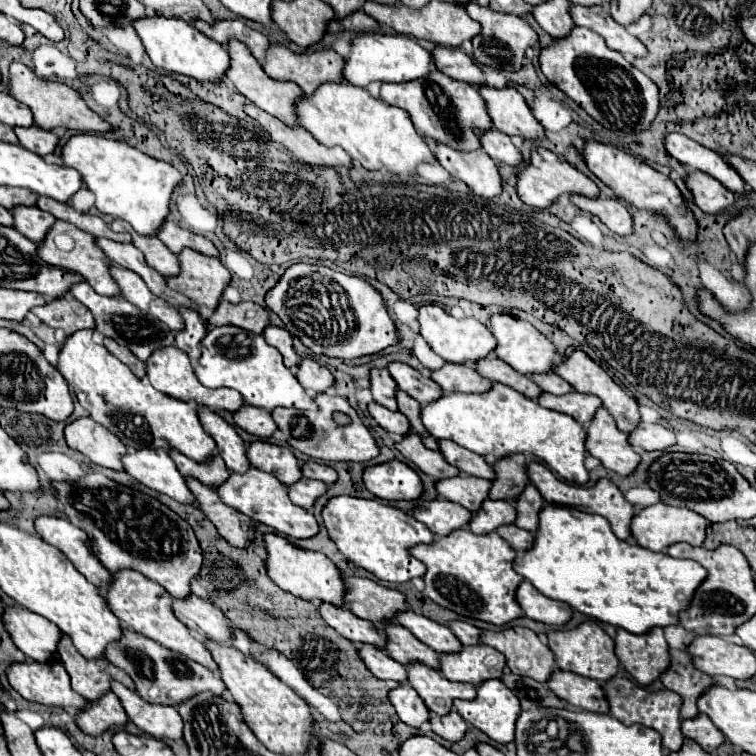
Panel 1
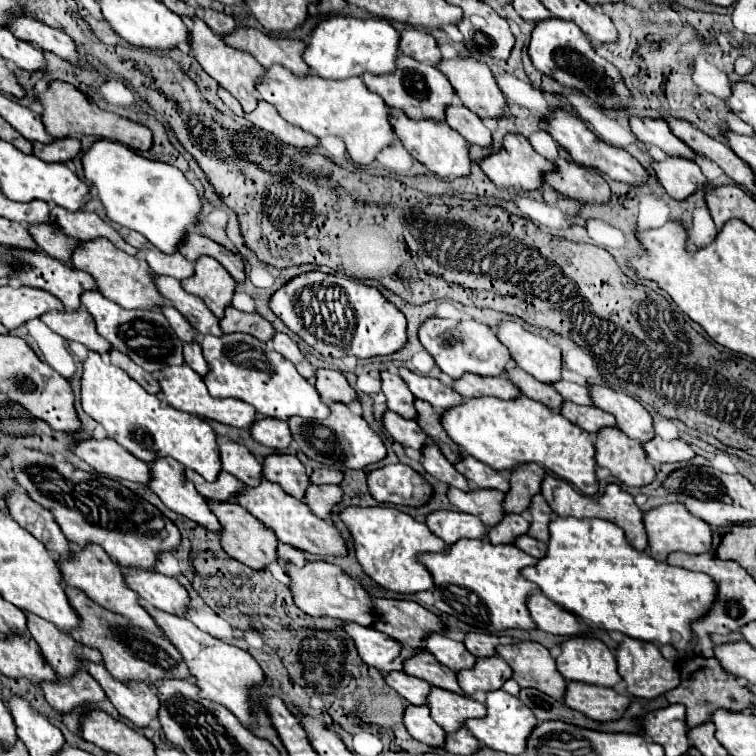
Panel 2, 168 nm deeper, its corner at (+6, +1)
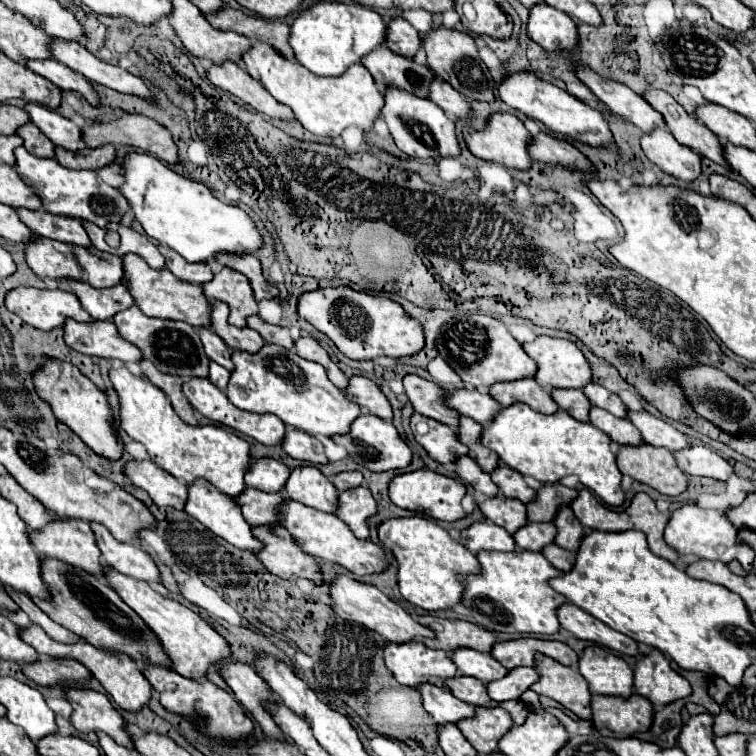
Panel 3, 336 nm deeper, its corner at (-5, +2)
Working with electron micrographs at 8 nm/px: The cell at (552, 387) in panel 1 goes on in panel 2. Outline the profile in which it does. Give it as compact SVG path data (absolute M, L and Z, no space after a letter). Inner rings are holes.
M558 380L556 384L552 384L556 388L556 392L564 398L564 400L572 400L576 404L592 404L590 396L588 396L588 390L580 384L574 384L574 382L566 382L566 380Z

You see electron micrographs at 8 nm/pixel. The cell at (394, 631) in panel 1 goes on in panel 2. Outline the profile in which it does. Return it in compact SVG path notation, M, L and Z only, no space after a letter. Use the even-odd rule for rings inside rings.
M426 648L416 650L406 662L404 662L404 672L416 678L426 680L432 686L456 692L456 694L464 694L456 682L456 674L450 668L444 668L444 664L440 664Z

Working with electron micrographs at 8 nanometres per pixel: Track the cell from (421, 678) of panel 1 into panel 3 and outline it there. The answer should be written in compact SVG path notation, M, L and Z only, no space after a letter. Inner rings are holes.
M477 707L475 717L463 719L457 725L461 733L467 735L467 741L471 741L481 755L491 755L499 751L499 739L509 731L509 727L513 725L513 719L501 707L495 707L495 709Z

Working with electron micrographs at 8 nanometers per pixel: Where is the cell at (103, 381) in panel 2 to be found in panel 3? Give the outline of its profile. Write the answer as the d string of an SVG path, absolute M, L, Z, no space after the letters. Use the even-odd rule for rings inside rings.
M125 367L111 369L109 377L121 401L121 429L147 447L147 453L155 465L185 485L191 485L195 479L205 479L231 497L245 491L247 485L243 475L251 467L249 443L245 439L219 425L187 425L173 411L163 391L145 379L133 377Z

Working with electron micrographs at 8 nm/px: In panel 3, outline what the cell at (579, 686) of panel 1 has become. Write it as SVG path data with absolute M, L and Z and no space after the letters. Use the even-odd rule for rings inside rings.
M593 695L593 725L603 737L631 737L635 733L649 731L653 723L653 705L641 697L599 697Z

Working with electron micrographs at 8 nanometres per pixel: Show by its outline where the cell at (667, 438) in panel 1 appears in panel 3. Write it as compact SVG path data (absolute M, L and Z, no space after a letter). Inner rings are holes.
M693 445L689 449L675 451L673 455L675 455L675 459L685 475L727 481L729 475L733 473L733 467L707 445Z

